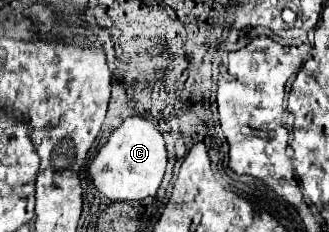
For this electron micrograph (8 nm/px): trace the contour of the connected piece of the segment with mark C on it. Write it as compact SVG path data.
M131 116L119 128L115 128L95 160L89 164L87 172L95 188L111 202L135 202L155 196L165 174L165 164L167 152L163 134L149 120L141 116Z

